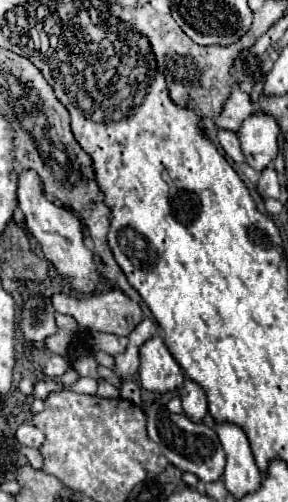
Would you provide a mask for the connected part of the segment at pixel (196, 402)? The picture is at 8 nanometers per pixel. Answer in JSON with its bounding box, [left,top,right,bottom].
[180,380,208,422]

